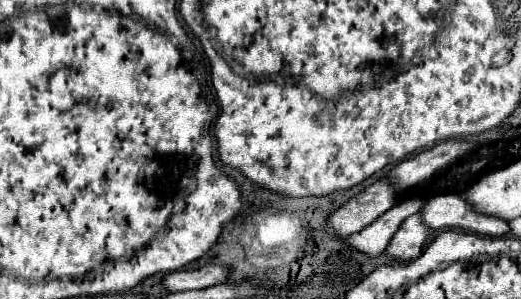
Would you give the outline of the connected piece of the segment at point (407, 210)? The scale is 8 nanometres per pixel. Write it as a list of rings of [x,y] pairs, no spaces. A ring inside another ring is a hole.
[[[409,199],[403,201],[395,207],[391,207],[387,213],[383,213],[377,221],[373,221],[371,225],[367,225],[365,229],[361,229],[359,233],[353,233],[345,239],[345,245],[353,251],[365,253],[365,255],[379,255],[381,251],[385,251],[387,243],[391,241],[393,233],[399,229],[399,225],[413,213],[417,213],[423,207],[423,199]]]

